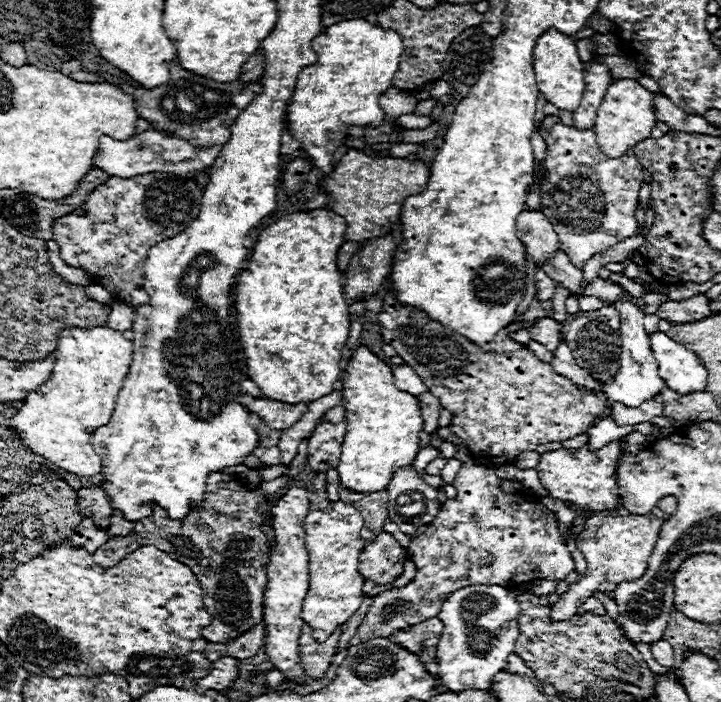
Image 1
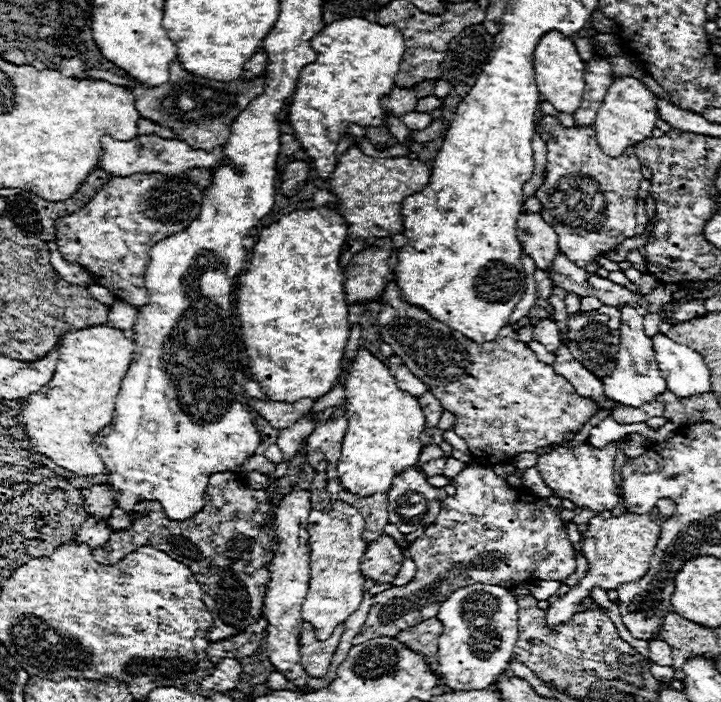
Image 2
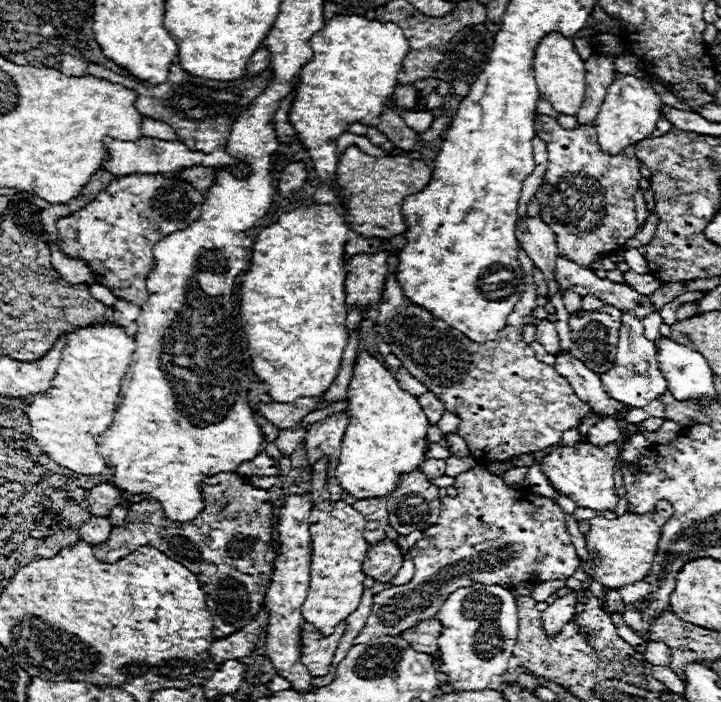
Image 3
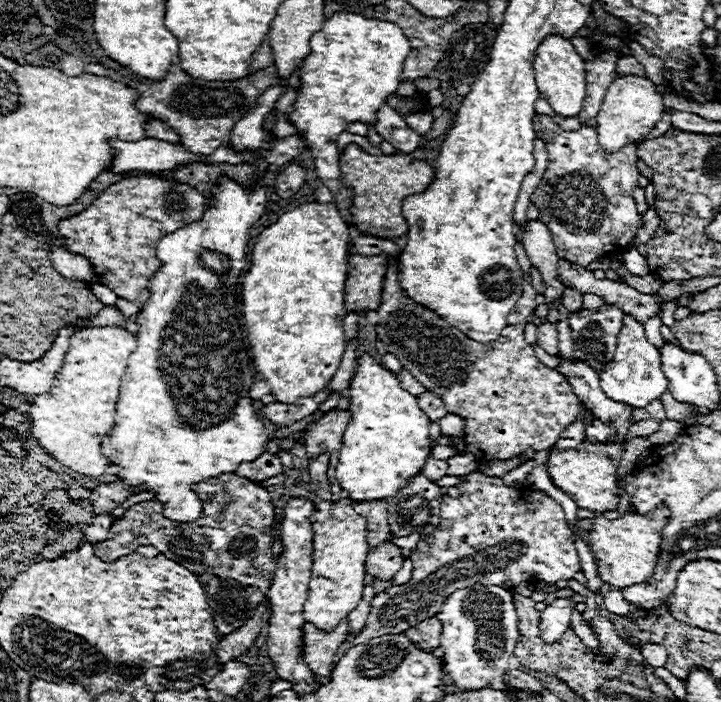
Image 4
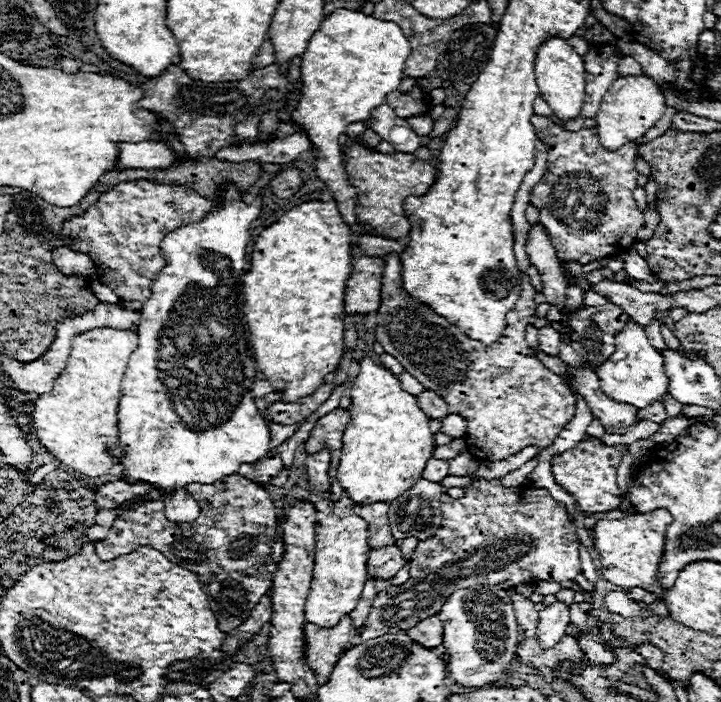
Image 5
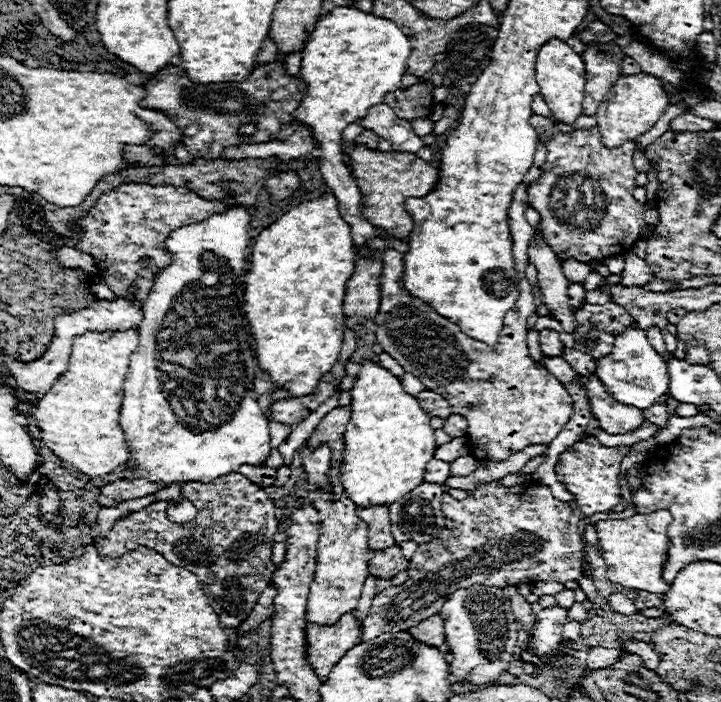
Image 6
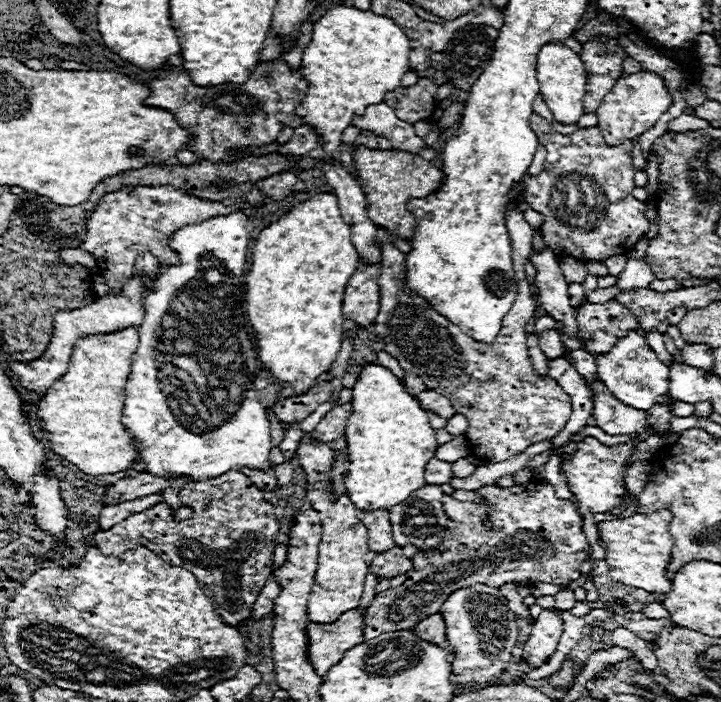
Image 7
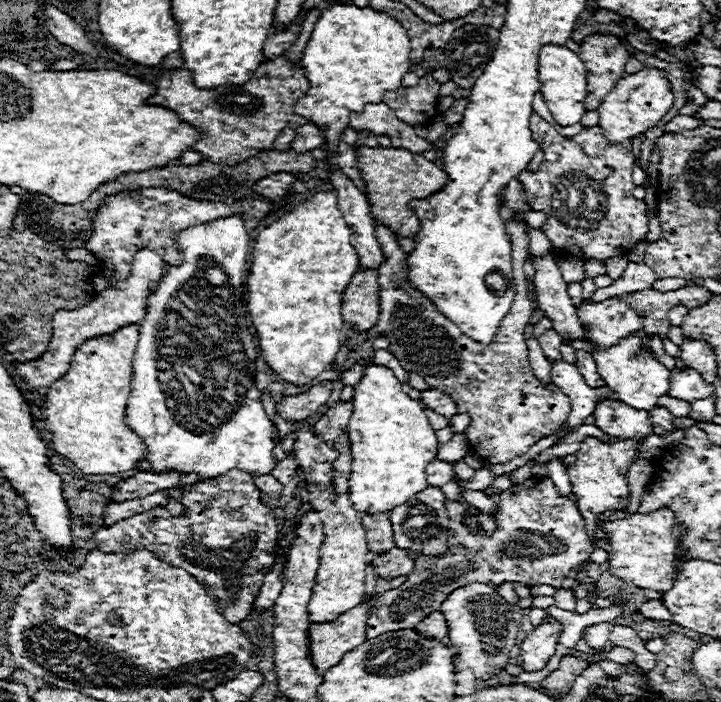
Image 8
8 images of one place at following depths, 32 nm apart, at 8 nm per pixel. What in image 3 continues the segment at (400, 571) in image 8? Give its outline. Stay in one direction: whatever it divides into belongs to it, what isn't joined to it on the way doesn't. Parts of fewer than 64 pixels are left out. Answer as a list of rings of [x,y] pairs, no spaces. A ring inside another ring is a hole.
[[[382,538],[378,544],[372,544],[368,548],[362,570],[366,572],[366,576],[372,576],[378,582],[392,582],[402,566],[402,560],[404,556],[400,546],[390,538]]]

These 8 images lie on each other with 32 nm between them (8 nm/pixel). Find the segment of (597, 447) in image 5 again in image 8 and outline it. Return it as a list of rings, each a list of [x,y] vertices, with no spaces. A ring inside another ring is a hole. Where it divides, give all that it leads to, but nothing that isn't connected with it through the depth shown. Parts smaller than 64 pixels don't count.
[[[588,436],[580,450],[576,452],[576,464],[564,466],[572,484],[572,494],[576,498],[576,504],[580,508],[582,516],[596,516],[606,510],[624,510],[628,506],[628,484],[626,484],[626,472],[638,452],[636,440],[622,440],[616,444],[604,444],[598,438]]]

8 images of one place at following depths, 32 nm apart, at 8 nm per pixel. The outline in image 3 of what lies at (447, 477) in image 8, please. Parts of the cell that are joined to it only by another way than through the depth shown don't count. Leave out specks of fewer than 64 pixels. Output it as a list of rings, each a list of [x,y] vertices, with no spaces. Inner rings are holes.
[[[426,460],[420,466],[420,472],[426,474],[428,478],[436,478],[436,476],[444,476],[444,468],[446,468],[444,460]]]

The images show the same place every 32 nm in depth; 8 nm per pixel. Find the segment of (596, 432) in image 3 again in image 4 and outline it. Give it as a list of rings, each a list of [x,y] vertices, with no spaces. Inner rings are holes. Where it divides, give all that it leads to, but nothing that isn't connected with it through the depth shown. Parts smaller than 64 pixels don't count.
[[[594,420],[594,422],[588,426],[588,430],[586,430],[586,440],[588,440],[588,442],[608,444],[610,438],[614,438],[614,436],[618,436],[618,432],[616,432],[616,428],[614,428],[612,422],[604,424],[604,422],[600,422],[600,420]]]

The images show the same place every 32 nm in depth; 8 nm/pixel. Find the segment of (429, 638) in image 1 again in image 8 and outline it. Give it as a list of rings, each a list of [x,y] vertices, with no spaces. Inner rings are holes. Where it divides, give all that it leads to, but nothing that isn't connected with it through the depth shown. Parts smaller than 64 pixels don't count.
[[[432,612],[430,616],[426,616],[422,622],[418,622],[416,630],[430,640],[438,640],[442,642],[448,636],[448,626],[446,626],[446,618],[442,616],[442,612]]]

